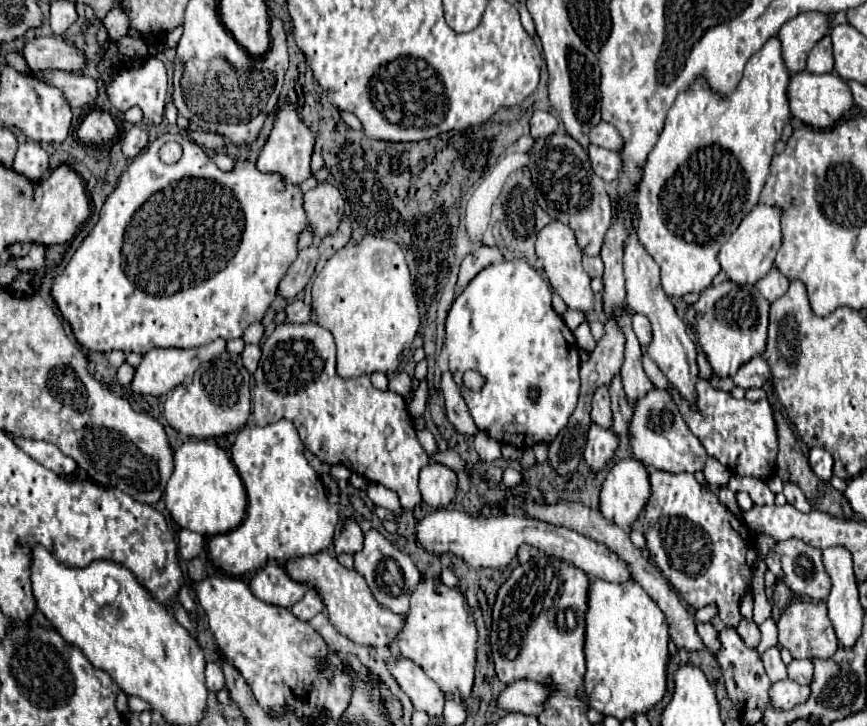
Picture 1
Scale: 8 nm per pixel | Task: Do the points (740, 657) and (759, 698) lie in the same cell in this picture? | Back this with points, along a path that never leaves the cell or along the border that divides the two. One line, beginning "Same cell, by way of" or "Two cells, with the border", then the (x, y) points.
Same cell, by way of (757, 689)

